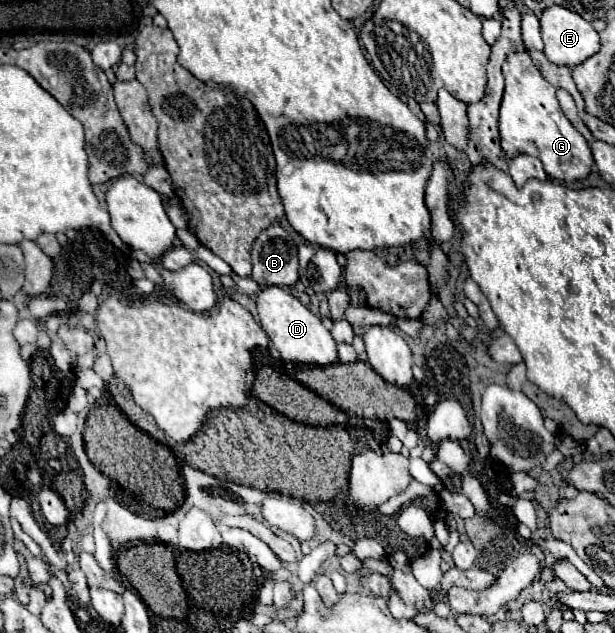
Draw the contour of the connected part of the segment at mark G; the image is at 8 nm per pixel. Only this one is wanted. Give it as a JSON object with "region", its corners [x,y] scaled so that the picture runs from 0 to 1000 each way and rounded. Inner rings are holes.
{"region":[[[850,81],[828,87],[818,100],[818,122],[821,147],[815,160],[811,210],[821,251],[831,254],[841,245],[867,245],[883,258],[886,273],[902,286],[932,289],[951,283],[961,273],[961,264],[967,261],[961,232],[915,182],[902,153],[902,137],[880,122],[860,84]]]}

